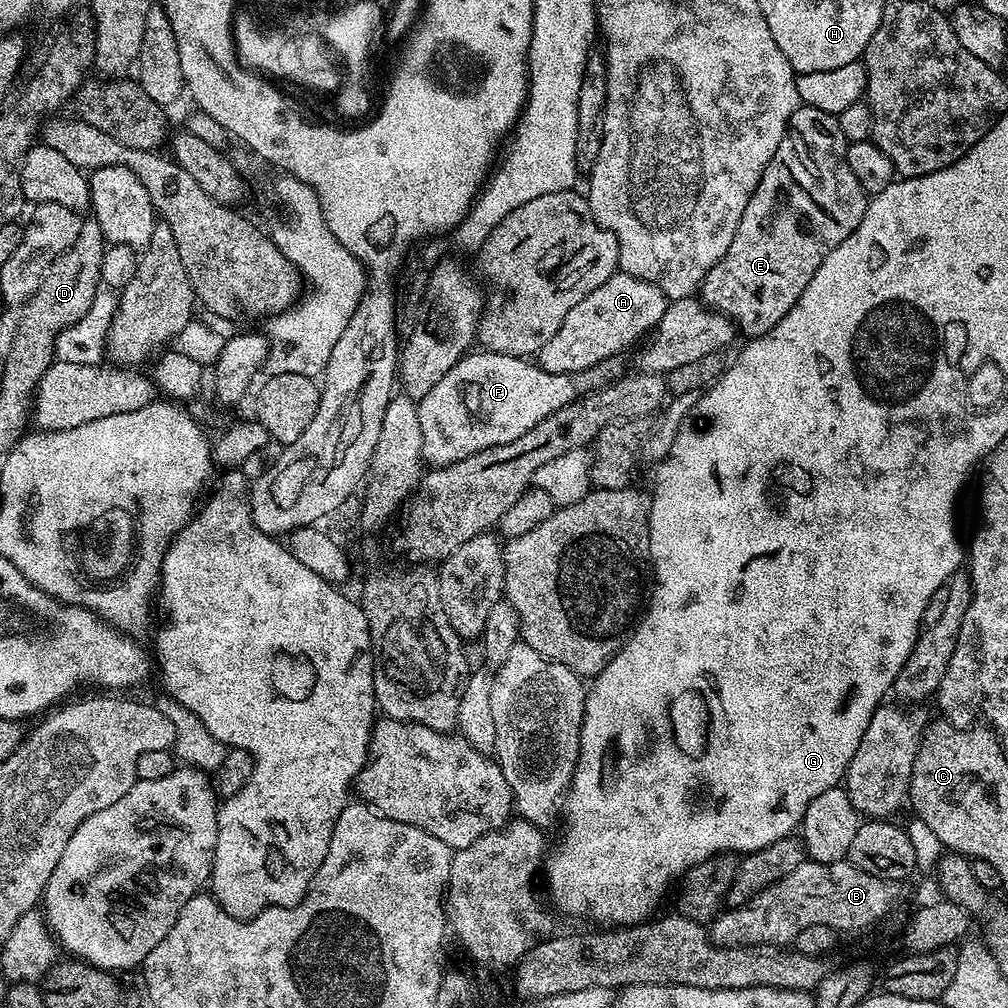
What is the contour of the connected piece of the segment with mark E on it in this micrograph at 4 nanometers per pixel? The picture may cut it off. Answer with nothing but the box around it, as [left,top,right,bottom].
[698,106,869,337]

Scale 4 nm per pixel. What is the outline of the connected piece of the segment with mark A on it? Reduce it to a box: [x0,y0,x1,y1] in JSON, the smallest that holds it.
[538,270,669,372]

